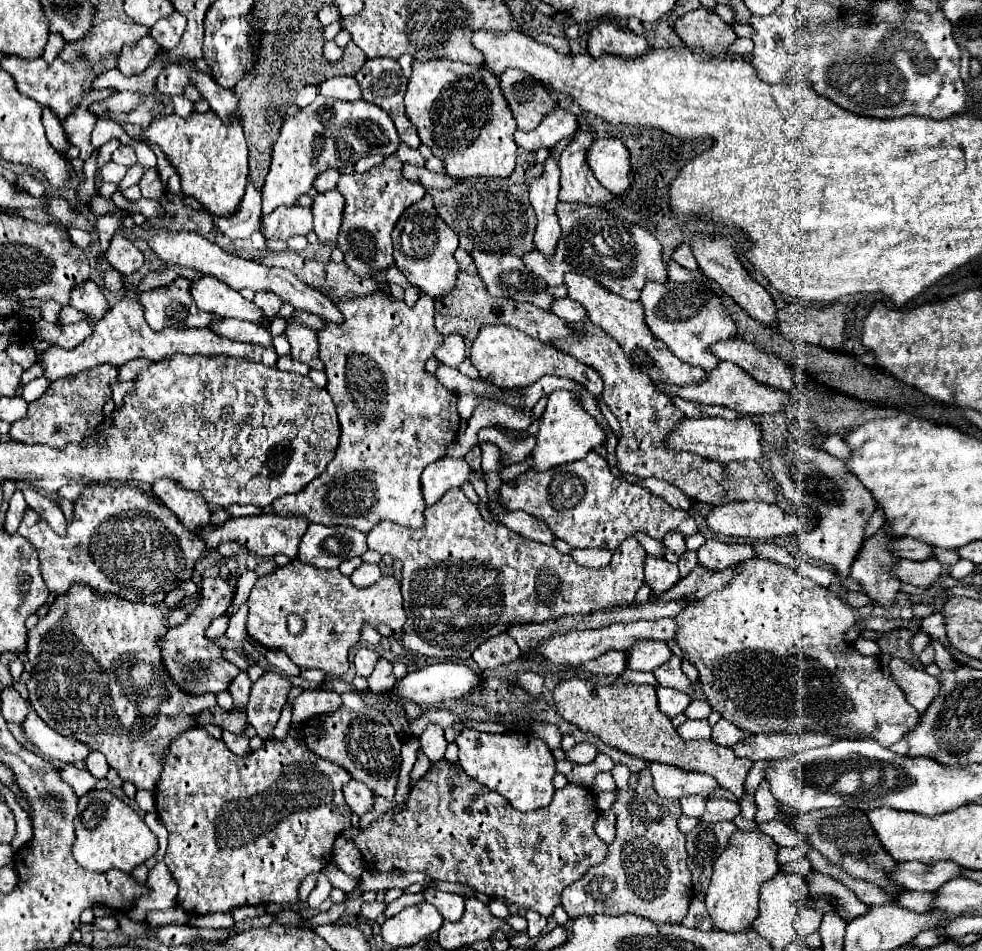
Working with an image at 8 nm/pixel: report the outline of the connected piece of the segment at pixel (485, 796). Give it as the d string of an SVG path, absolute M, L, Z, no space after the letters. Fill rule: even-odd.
M446 758L432 762L428 772L420 780L412 780L410 798L404 810L386 814L384 822L372 822L368 828L350 826L342 832L350 838L362 852L364 862L376 870L404 870L404 872L424 872L434 880L446 880L456 884L474 886L478 892L490 896L498 894L510 900L510 904L526 906L550 916L560 904L562 890L576 878L580 878L590 866L602 862L606 854L606 844L594 834L594 820L598 818L598 808L594 806L594 796L590 790L568 784L554 792L552 806L536 812L516 812L508 800L486 786L480 786L474 778L460 770L460 764L450 764Z

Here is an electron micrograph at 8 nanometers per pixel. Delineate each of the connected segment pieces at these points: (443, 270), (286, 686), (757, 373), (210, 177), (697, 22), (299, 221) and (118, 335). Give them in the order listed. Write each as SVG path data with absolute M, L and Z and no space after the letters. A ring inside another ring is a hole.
M424 196L420 202L412 204L412 208L404 210L392 232L392 242L394 242L396 268L406 276L408 282L418 286L424 294L432 298L444 298L456 288L456 278L460 274L458 264L454 260L454 252L458 248L458 236L436 214L430 196Z
M264 672L250 692L250 702L246 706L248 722L252 722L256 734L262 740L270 740L280 712L288 700L292 682L276 672Z
M732 338L720 342L718 346L712 346L712 354L716 354L720 360L734 362L736 366L740 366L750 376L754 376L756 380L770 388L790 392L796 386L794 372L786 362L782 362L782 358L758 350L756 346L742 342L740 338Z
M212 110L204 114L192 112L188 118L168 114L156 118L142 132L142 138L158 144L166 158L176 166L184 194L200 200L216 216L236 212L244 196L248 176L248 148L242 126L236 118L232 118L232 122L226 124Z
M706 8L686 12L676 20L674 28L690 48L702 48L706 54L726 54L738 38L730 24Z
M280 206L268 218L262 218L264 222L264 234L266 238L278 238L288 240L290 236L308 236L312 232L312 210L304 206Z
M118 300L108 314L94 326L94 332L76 348L64 350L60 346L50 346L42 352L36 352L38 362L44 368L44 378L56 380L62 376L72 376L82 370L94 368L98 364L110 362L114 366L122 366L134 358L146 358L152 362L174 358L176 354L202 354L202 356L216 356L216 354L226 354L234 358L246 358L250 362L260 362L264 366L276 366L278 354L274 348L264 348L256 344L244 344L244 342L234 342L230 338L222 338L220 334L204 328L204 330L160 330L154 332L146 322L144 322L144 312L138 300Z

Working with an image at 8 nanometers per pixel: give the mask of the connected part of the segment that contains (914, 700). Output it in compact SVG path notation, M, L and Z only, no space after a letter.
M890 658L887 666L898 680L900 688L904 690L908 702L918 712L924 712L932 704L932 700L940 694L940 680L926 674L924 670L916 670L900 658Z

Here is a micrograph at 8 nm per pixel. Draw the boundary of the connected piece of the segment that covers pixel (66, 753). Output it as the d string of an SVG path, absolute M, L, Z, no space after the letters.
M16 684L16 690L24 696L24 700L28 704L28 714L26 714L24 722L20 724L26 740L30 744L34 744L46 758L68 762L68 764L84 762L86 756L88 756L88 746L84 746L82 742L76 742L74 738L60 736L52 728L48 728L48 724L38 718L36 710L32 710L26 686L18 686Z

